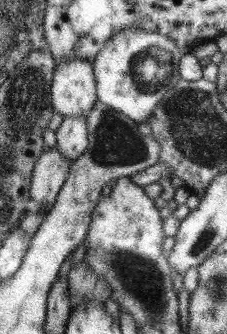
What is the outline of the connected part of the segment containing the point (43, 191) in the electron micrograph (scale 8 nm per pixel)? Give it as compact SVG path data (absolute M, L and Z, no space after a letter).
M54 147L45 149L35 161L29 186L29 207L49 210L65 181L70 163Z

